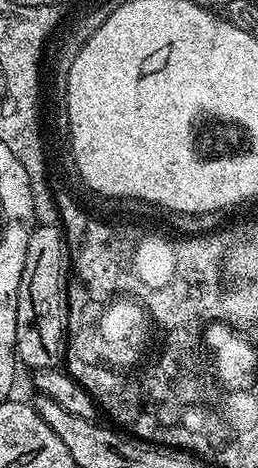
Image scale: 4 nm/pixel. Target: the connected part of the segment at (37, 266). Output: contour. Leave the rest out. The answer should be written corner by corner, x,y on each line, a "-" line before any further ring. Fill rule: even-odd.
35,226
28,237
28,253
24,261
24,269
20,277
18,290
18,308
16,309
16,355
22,363
34,371
42,371
45,367
58,367
66,358
66,322
70,308
70,280
72,264
70,251
66,247
66,237
61,228

